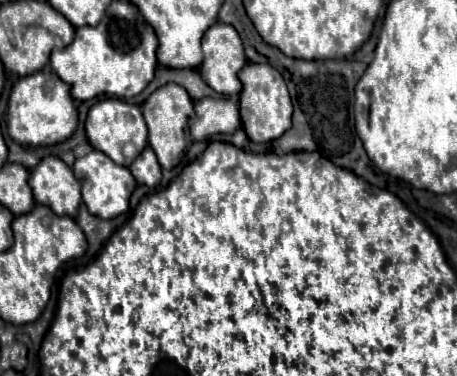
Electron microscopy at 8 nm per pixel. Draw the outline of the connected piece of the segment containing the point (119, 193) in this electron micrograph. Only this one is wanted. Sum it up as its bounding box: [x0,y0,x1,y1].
[72,150,136,218]

